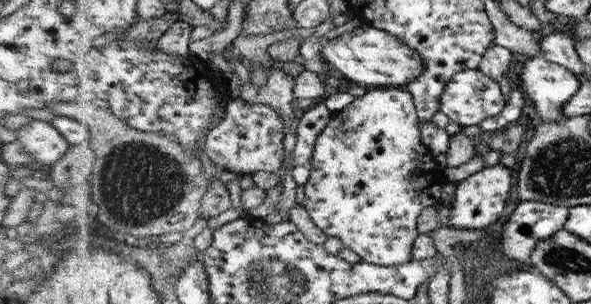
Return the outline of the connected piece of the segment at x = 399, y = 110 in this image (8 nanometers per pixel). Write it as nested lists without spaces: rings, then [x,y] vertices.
[[[371,87],[362,97],[356,97],[350,105],[346,105],[340,111],[334,111],[328,120],[326,129],[320,134],[316,142],[314,160],[309,167],[311,176],[305,185],[305,201],[303,205],[308,209],[312,220],[320,227],[327,236],[341,239],[348,249],[360,255],[362,261],[374,265],[403,265],[412,260],[412,245],[418,237],[419,231],[417,219],[423,209],[435,206],[442,197],[444,187],[444,167],[440,167],[427,147],[422,145],[420,139],[420,127],[418,127],[417,107],[414,106],[413,95],[408,91],[402,91],[398,87]]]

